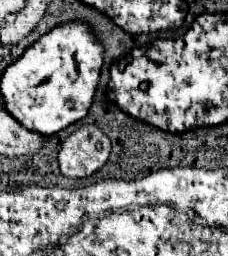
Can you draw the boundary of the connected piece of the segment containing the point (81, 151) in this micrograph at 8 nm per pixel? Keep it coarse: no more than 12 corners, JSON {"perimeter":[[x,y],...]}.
{"perimeter":[[84,124],[62,142],[60,172],[90,176],[106,164],[110,138]]}

